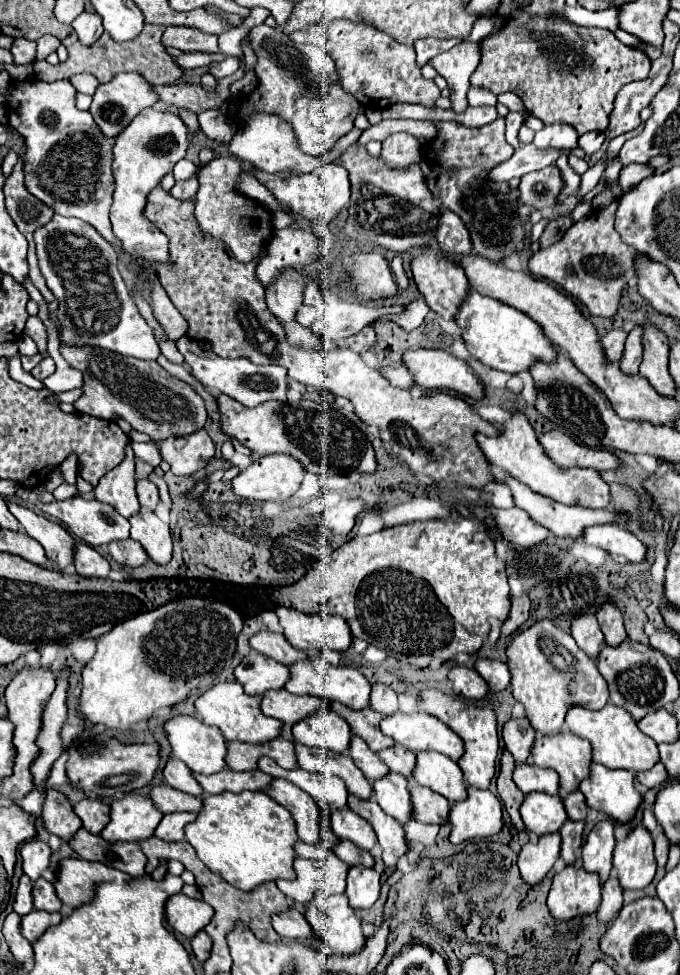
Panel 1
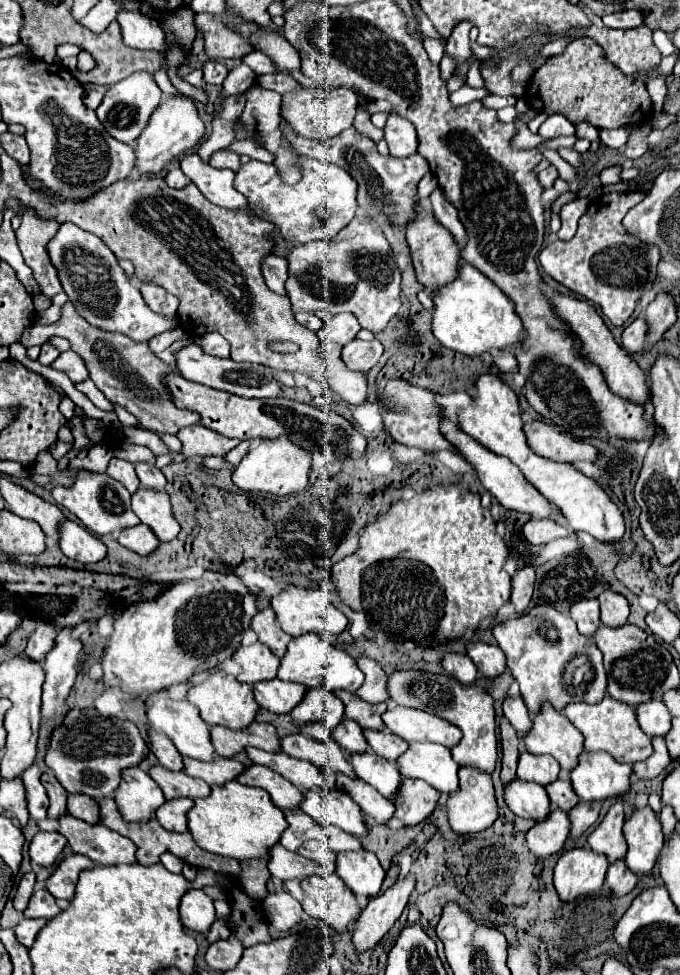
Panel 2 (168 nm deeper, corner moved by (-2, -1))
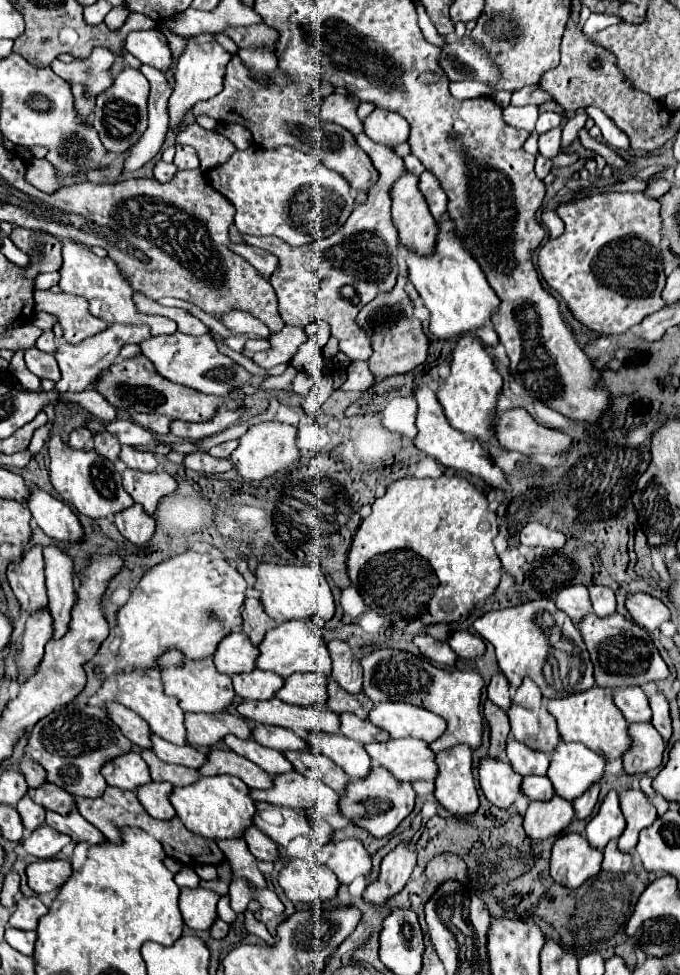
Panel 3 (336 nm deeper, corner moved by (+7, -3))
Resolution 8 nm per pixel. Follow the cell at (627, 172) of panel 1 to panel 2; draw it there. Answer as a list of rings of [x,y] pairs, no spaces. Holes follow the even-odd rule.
[[[616,165],[616,167],[606,167],[602,173],[600,173],[600,181],[602,181],[602,185],[616,185],[616,183],[620,183],[620,167]]]

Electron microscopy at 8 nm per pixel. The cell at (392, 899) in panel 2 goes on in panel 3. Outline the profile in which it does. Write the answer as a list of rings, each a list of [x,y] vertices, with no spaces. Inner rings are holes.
[[[405,843],[397,845],[381,863],[381,873],[377,877],[377,881],[373,881],[365,893],[363,893],[363,901],[371,903],[371,905],[385,905],[387,899],[395,897],[397,893],[403,891],[411,871],[415,869],[415,853],[407,849]]]

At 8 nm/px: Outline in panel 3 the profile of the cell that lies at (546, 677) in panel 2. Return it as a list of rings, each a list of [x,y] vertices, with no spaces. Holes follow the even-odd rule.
[[[537,599],[537,601],[529,601],[529,603],[523,603],[523,605],[517,605],[517,607],[509,607],[509,609],[485,613],[483,617],[479,617],[473,623],[473,627],[475,627],[475,631],[485,641],[489,641],[495,647],[499,669],[507,677],[507,681],[509,681],[509,685],[511,685],[513,691],[521,685],[521,681],[525,677],[531,677],[539,685],[539,689],[541,689],[541,693],[543,693],[545,699],[557,699],[557,697],[563,697],[567,693],[567,691],[553,689],[545,681],[545,677],[543,677],[543,665],[547,663],[547,657],[549,657],[549,633],[551,633],[553,627],[557,627],[563,637],[571,639],[573,645],[577,645],[577,649],[583,653],[583,661],[585,661],[585,667],[587,667],[585,669],[585,685],[573,685],[569,693],[581,693],[581,691],[587,691],[587,689],[591,689],[595,685],[593,667],[591,667],[591,661],[589,661],[589,655],[587,655],[585,643],[583,643],[577,627],[549,599]]]

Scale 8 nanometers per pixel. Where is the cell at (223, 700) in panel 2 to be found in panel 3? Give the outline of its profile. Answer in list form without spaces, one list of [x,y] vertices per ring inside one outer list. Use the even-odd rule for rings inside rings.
[[[169,651],[165,659],[161,659],[161,675],[165,681],[165,693],[171,697],[177,697],[181,703],[183,711],[191,713],[223,713],[235,699],[233,683],[229,675],[217,673],[213,659],[199,659],[199,661],[189,661],[181,663],[181,653],[179,651]]]

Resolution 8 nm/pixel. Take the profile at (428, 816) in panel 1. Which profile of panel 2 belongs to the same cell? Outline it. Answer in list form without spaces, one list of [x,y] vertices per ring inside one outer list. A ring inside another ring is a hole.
[[[404,777],[398,789],[398,797],[394,797],[394,817],[404,825],[418,825],[434,811],[436,801],[438,791],[434,787],[422,779]]]

